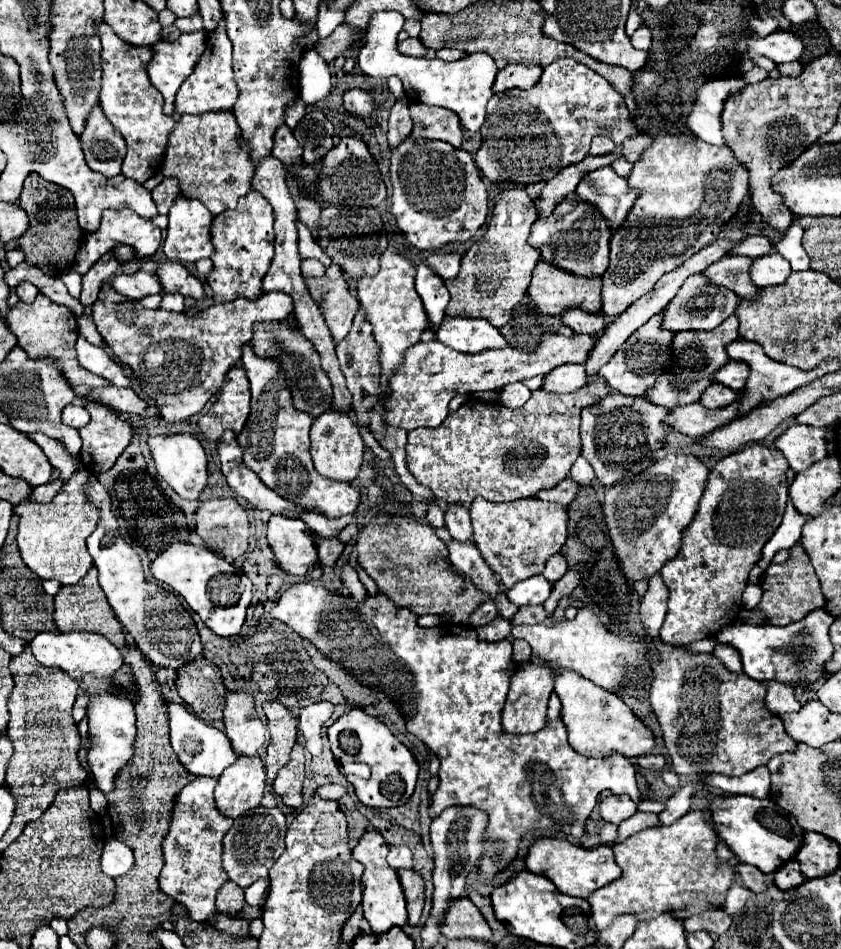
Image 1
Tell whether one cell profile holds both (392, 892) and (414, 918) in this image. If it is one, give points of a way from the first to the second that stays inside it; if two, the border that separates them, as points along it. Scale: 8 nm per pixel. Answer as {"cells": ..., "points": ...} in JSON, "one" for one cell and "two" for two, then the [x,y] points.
{"cells":"two","points":[[397,871],[406,897],[408,925]]}

